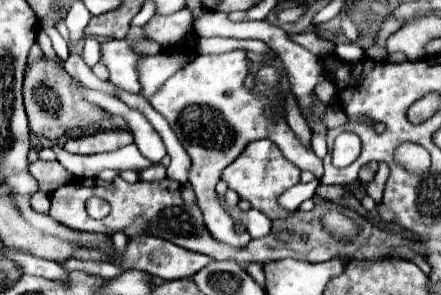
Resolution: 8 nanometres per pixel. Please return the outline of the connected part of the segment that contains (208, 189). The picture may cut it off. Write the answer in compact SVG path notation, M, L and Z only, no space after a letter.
M235 50L229 54L195 54L195 60L191 60L185 68L181 68L179 72L175 72L167 82L153 96L151 96L151 106L169 122L169 126L173 128L173 132L177 134L177 138L183 138L183 148L187 150L187 154L191 156L191 176L189 182L193 184L199 208L203 210L203 220L205 226L209 230L209 234L223 244L235 246L235 248L243 248L249 244L251 236L247 232L237 234L233 230L233 218L229 214L225 214L225 210L221 210L221 204L217 202L217 194L215 194L215 184L221 180L221 170L227 168L241 152L247 144L259 140L259 138L269 138L273 140L281 152L301 170L309 170L313 172L313 176L319 180L323 176L323 162L321 158L315 156L315 152L309 146L303 146L303 142L295 136L295 132L289 128L289 124L285 122L283 116L275 114L273 108L279 106L279 84L281 84L281 72L273 66L263 66L257 74L255 86L253 90L245 88L245 78L247 78L247 56L243 50Z

